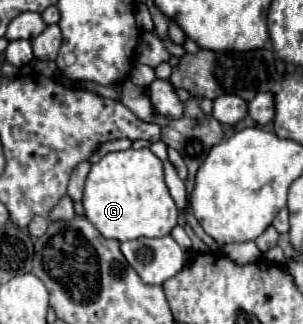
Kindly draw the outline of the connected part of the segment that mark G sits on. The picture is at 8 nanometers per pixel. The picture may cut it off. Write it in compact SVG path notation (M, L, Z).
M148 148L108 152L102 160L92 164L84 186L84 212L104 238L118 242L134 238L166 236L176 226L178 208L164 184L162 160Z

